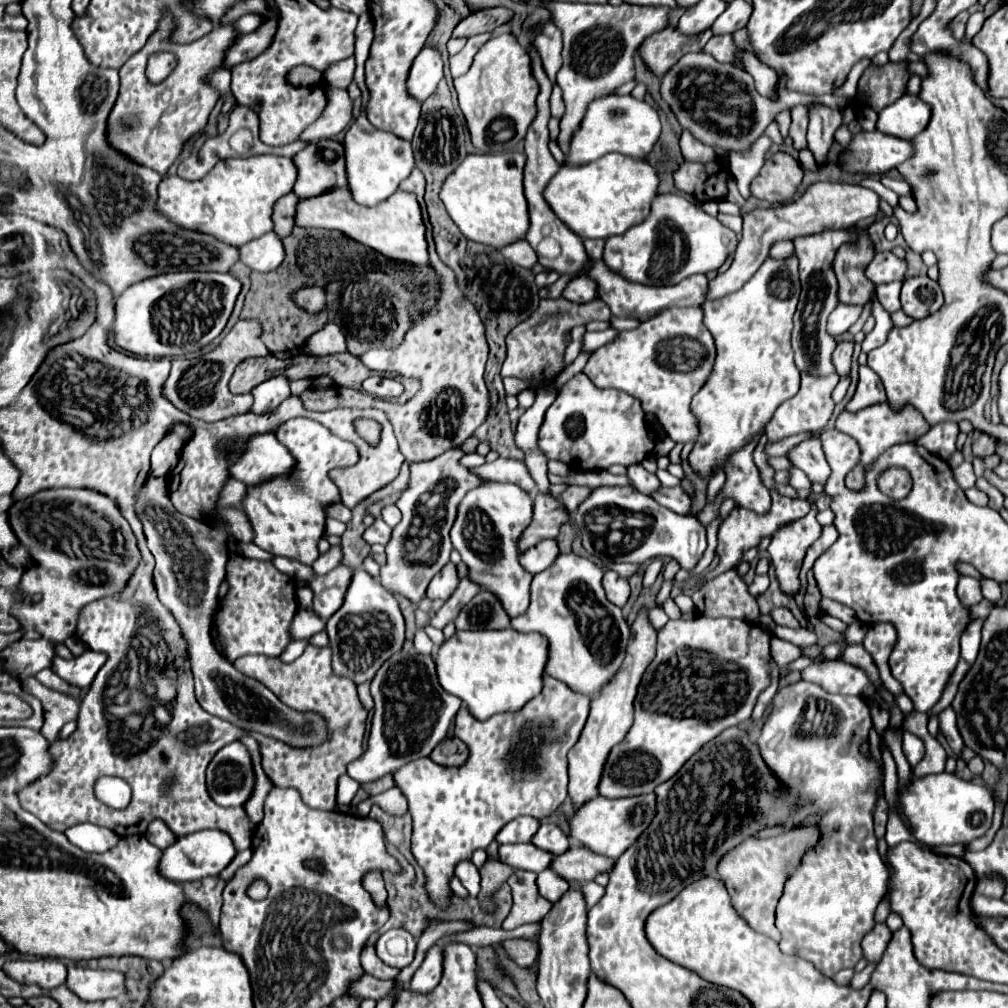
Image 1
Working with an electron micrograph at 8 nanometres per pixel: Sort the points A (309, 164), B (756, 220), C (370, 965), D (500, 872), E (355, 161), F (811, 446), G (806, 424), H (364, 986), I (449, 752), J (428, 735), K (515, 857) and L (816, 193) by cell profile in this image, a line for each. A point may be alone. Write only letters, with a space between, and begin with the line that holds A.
A
B L
C
D
E
F
G
H
I
J
K

